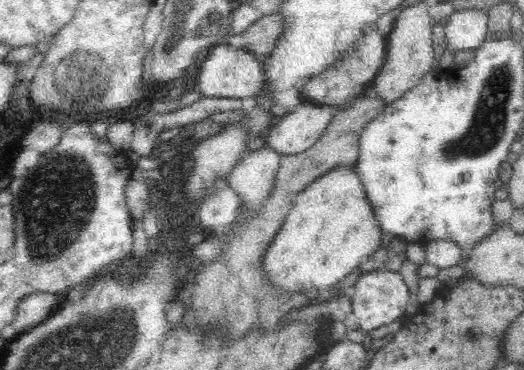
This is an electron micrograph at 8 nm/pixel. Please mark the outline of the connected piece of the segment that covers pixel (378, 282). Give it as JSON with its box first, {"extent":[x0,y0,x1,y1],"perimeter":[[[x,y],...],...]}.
{"extent":[351,271,409,333],"perimeter":[[[370,271],[362,274],[354,286],[355,292],[351,295],[352,313],[363,333],[406,318],[405,307],[409,303],[409,288],[399,272]]]}

